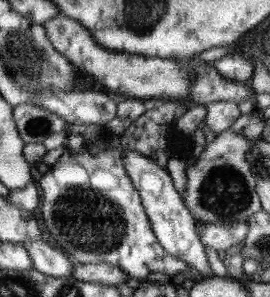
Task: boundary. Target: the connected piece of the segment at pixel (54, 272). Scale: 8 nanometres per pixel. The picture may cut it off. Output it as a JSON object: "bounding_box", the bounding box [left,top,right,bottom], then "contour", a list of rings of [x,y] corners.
{"bounding_box":[22,240,76,277],"contour":[[[25,240],[22,246],[27,250],[36,271],[51,277],[73,277],[76,263],[56,246],[43,240]]]}

